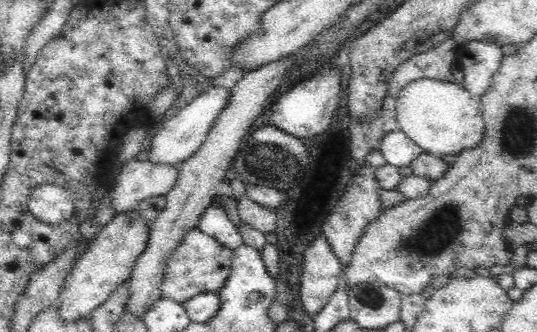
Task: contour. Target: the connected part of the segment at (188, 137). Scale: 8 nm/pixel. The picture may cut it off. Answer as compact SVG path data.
M212 85L206 91L200 92L190 103L163 123L163 126L153 136L148 145L150 147L148 159L157 163L178 165L184 163L204 143L218 114L228 105L230 97L232 97L232 89L228 90L228 88L222 88L221 86Z

